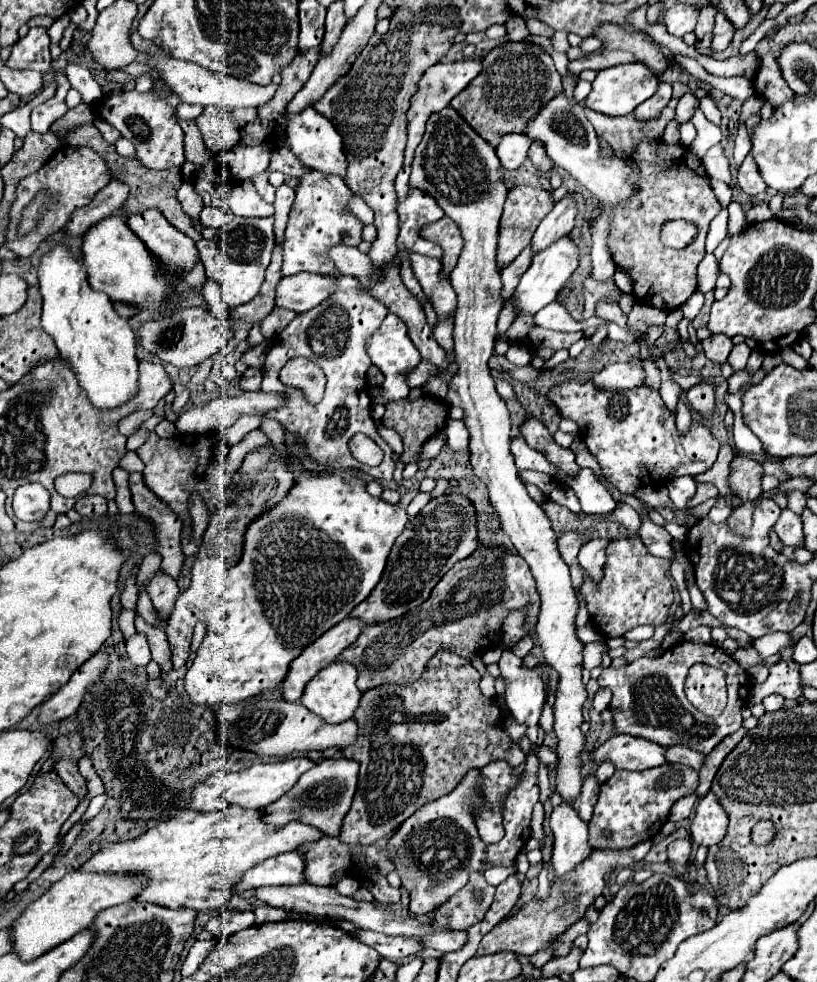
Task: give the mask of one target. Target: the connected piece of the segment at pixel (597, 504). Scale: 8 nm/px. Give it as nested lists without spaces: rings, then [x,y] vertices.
[[[581,468],[579,474],[567,476],[561,482],[575,490],[575,496],[579,498],[581,508],[583,508],[585,514],[607,514],[617,506],[613,496],[597,480],[597,476],[591,468]]]

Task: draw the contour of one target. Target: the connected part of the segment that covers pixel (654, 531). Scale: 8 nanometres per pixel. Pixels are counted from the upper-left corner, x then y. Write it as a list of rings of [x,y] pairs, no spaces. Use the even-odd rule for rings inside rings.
[[[645,516],[641,518],[643,526],[639,528],[639,538],[643,540],[643,544],[647,546],[647,550],[655,556],[663,556],[667,560],[673,558],[673,550],[671,550],[671,534],[661,528],[659,524],[653,524],[651,520],[647,520]]]

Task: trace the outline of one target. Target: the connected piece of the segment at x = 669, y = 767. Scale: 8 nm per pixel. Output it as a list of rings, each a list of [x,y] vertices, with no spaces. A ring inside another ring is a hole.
[[[663,764],[643,772],[615,770],[615,774],[601,786],[593,818],[589,822],[589,844],[593,850],[621,850],[649,840],[667,822],[673,802],[695,792],[697,786],[697,772],[683,764]],[[603,830],[611,830],[613,836],[603,838]]]

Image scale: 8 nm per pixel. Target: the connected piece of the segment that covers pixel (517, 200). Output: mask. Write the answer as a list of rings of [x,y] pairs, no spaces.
[[[513,186],[507,194],[503,216],[501,216],[501,230],[499,230],[499,250],[497,250],[497,264],[499,268],[505,268],[533,238],[533,232],[537,230],[537,224],[545,218],[545,214],[553,208],[553,200],[549,198],[549,192],[543,188],[531,188],[531,186]]]

